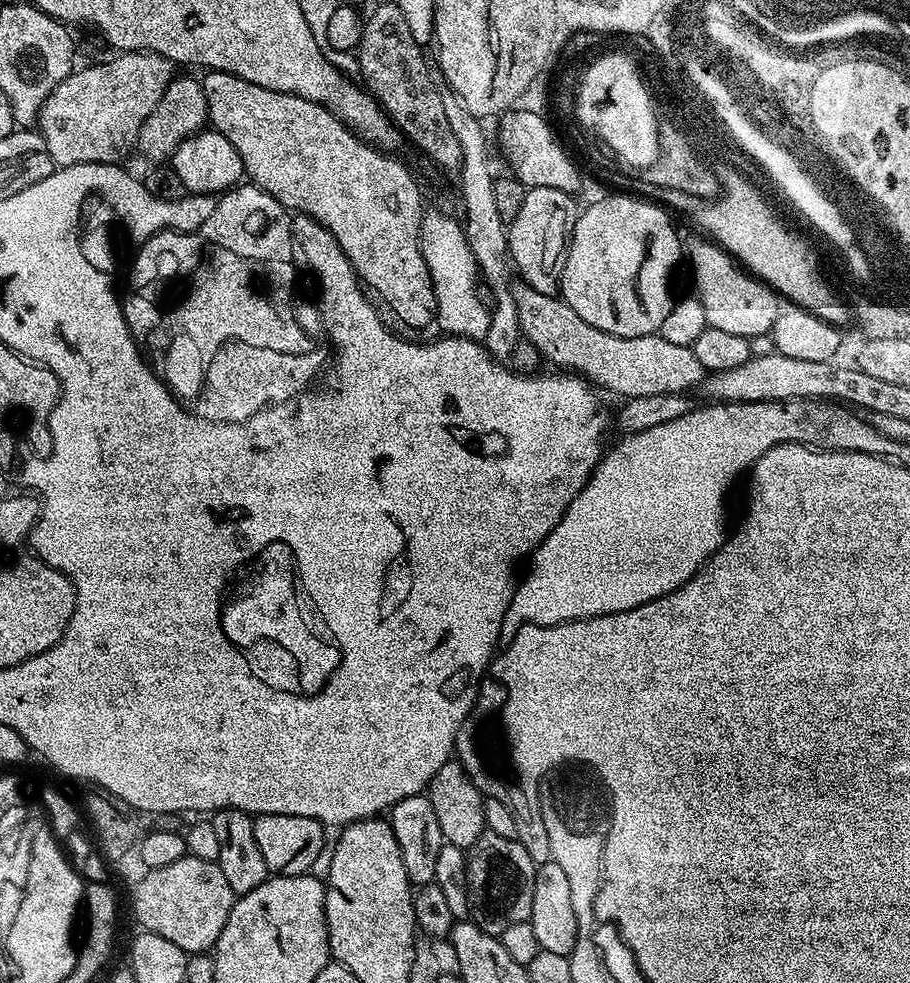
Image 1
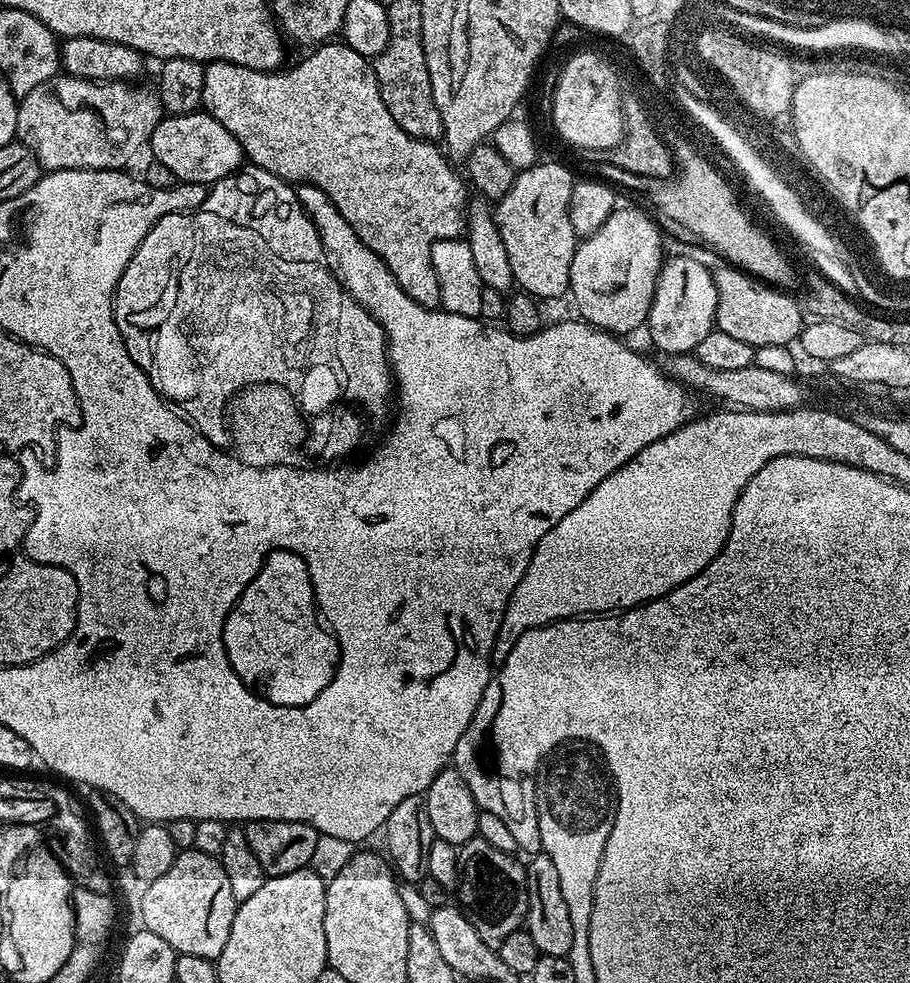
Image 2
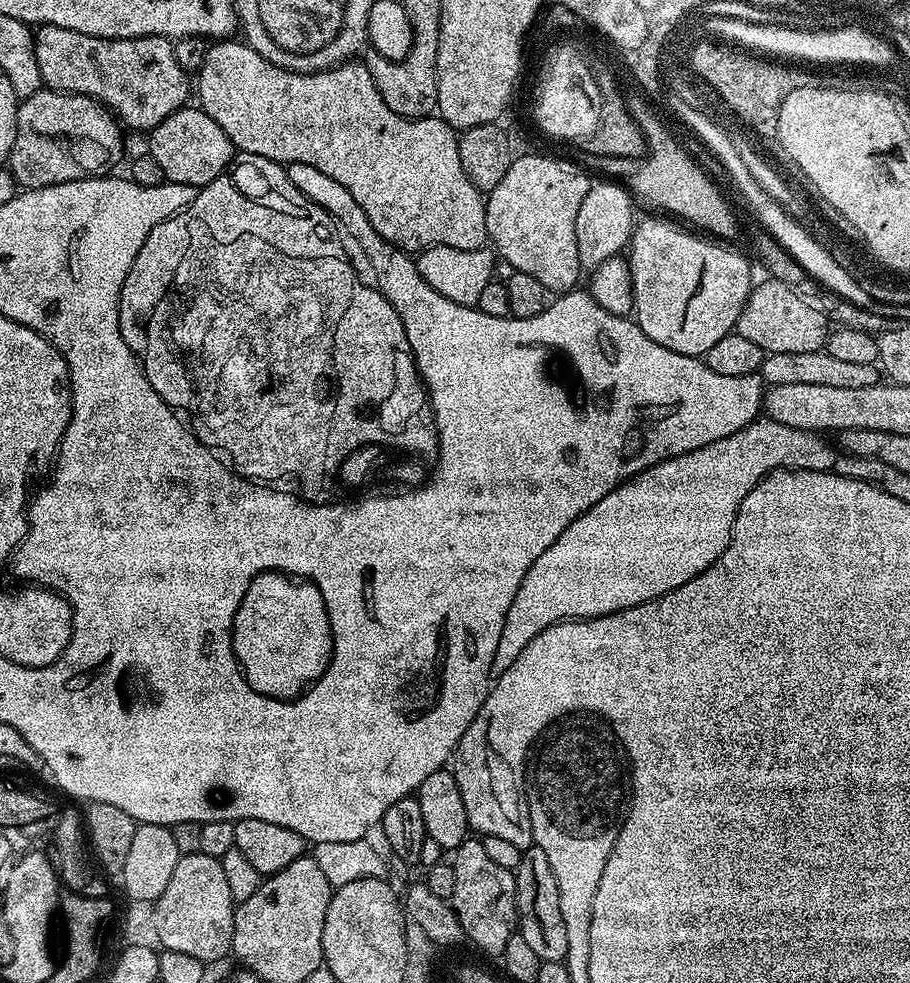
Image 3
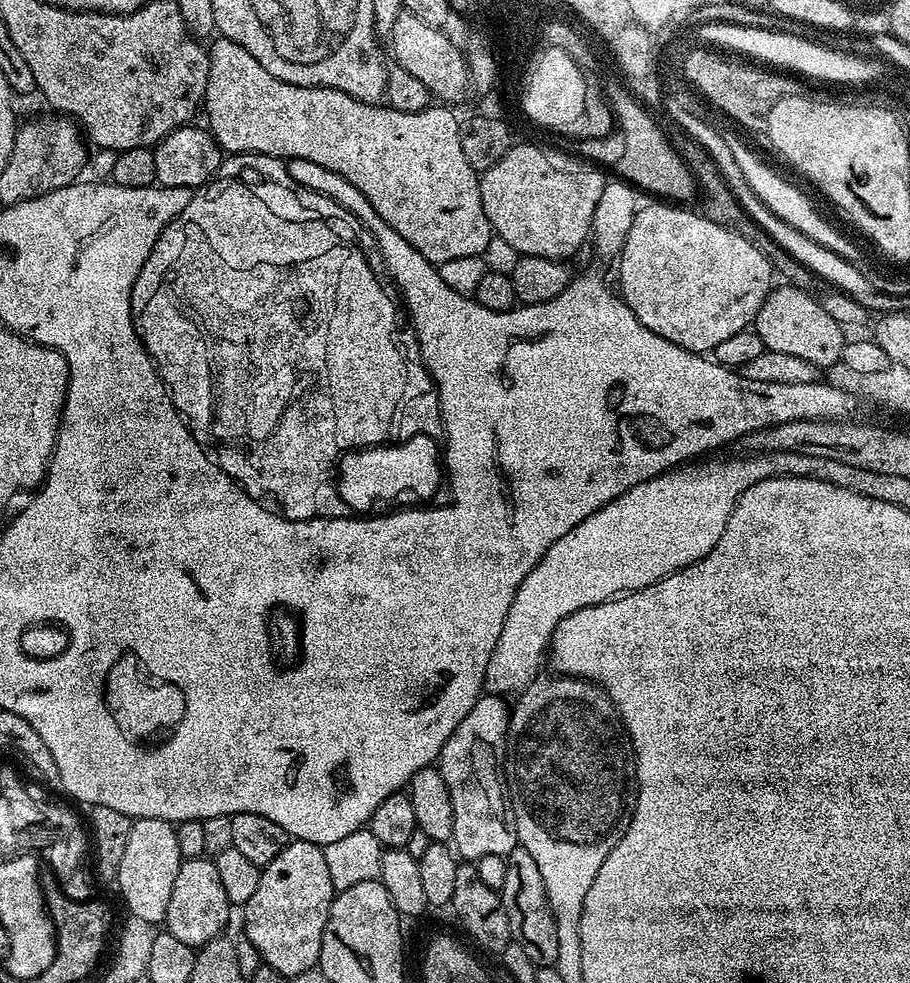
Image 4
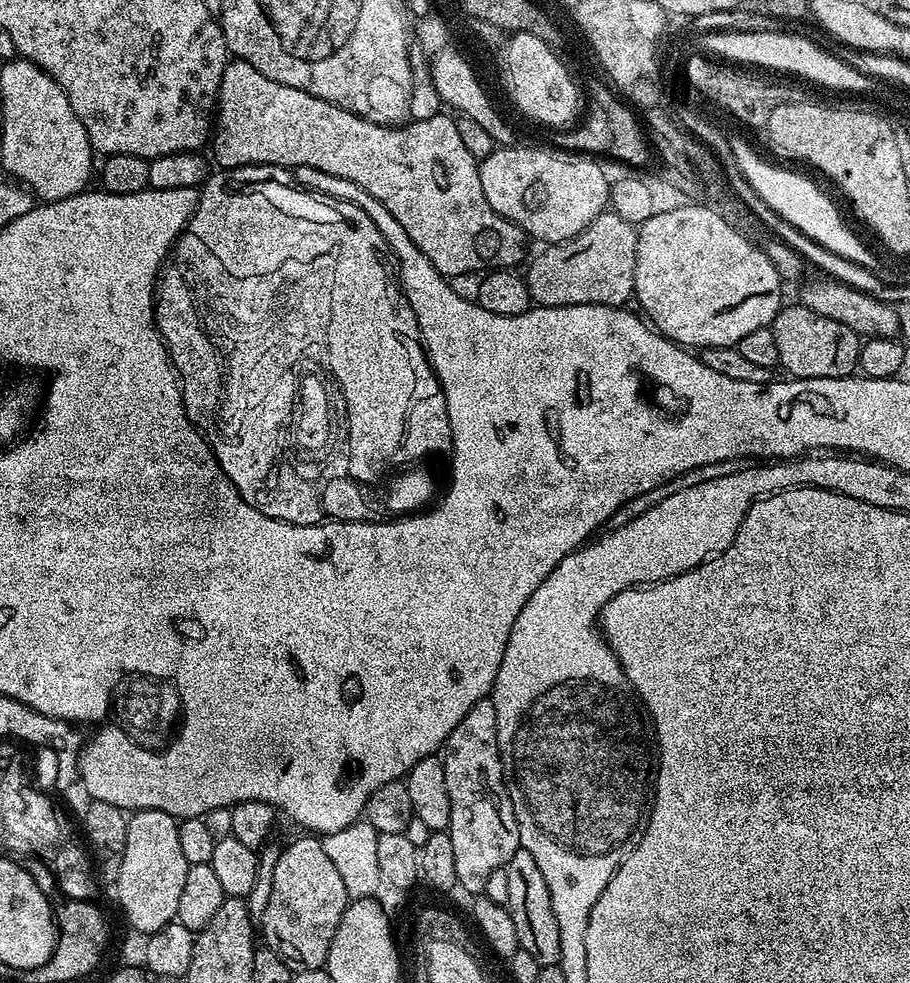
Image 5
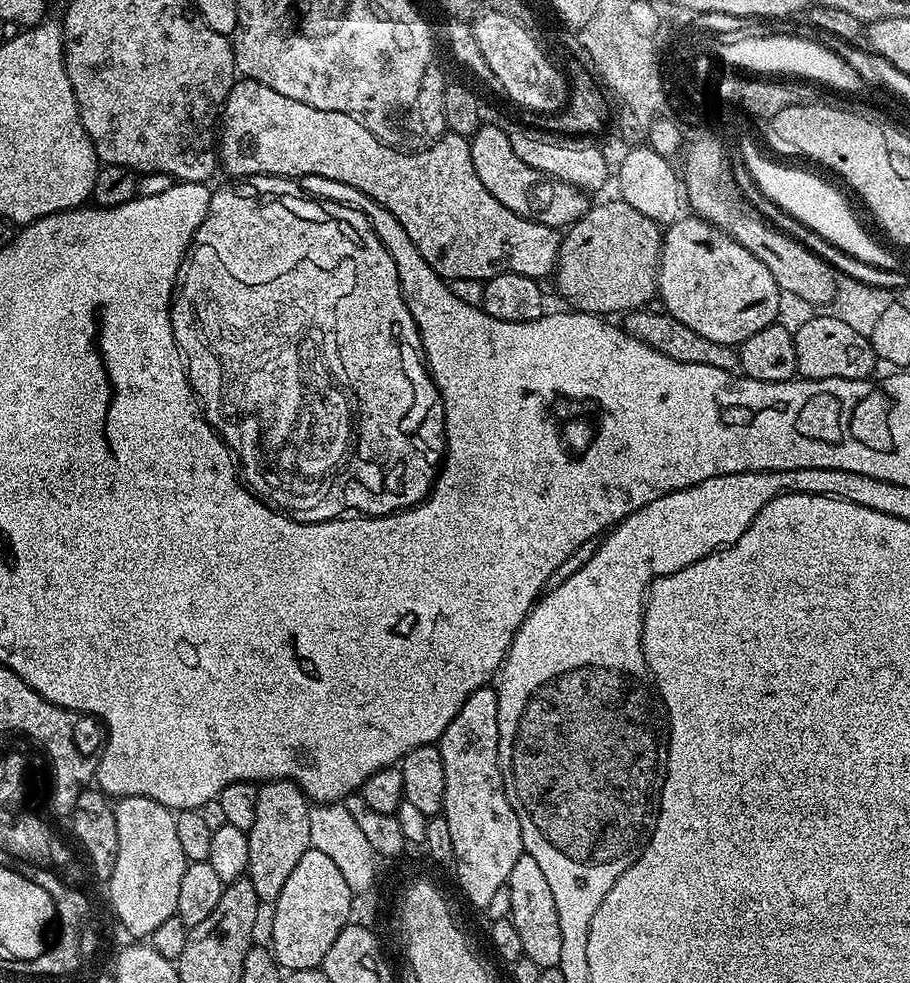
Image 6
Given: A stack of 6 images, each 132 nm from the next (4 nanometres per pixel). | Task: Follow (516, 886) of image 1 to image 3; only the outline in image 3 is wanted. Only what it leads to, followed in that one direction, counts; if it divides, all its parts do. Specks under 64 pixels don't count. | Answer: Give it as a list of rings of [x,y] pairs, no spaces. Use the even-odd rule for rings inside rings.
[[[480,838],[463,840],[453,856],[456,857],[451,857],[450,863],[454,870],[454,894],[450,903],[456,911],[460,929],[464,931],[467,943],[481,948],[488,956],[503,957],[506,942],[510,942],[518,928],[515,871],[496,865],[486,855],[486,846]]]

